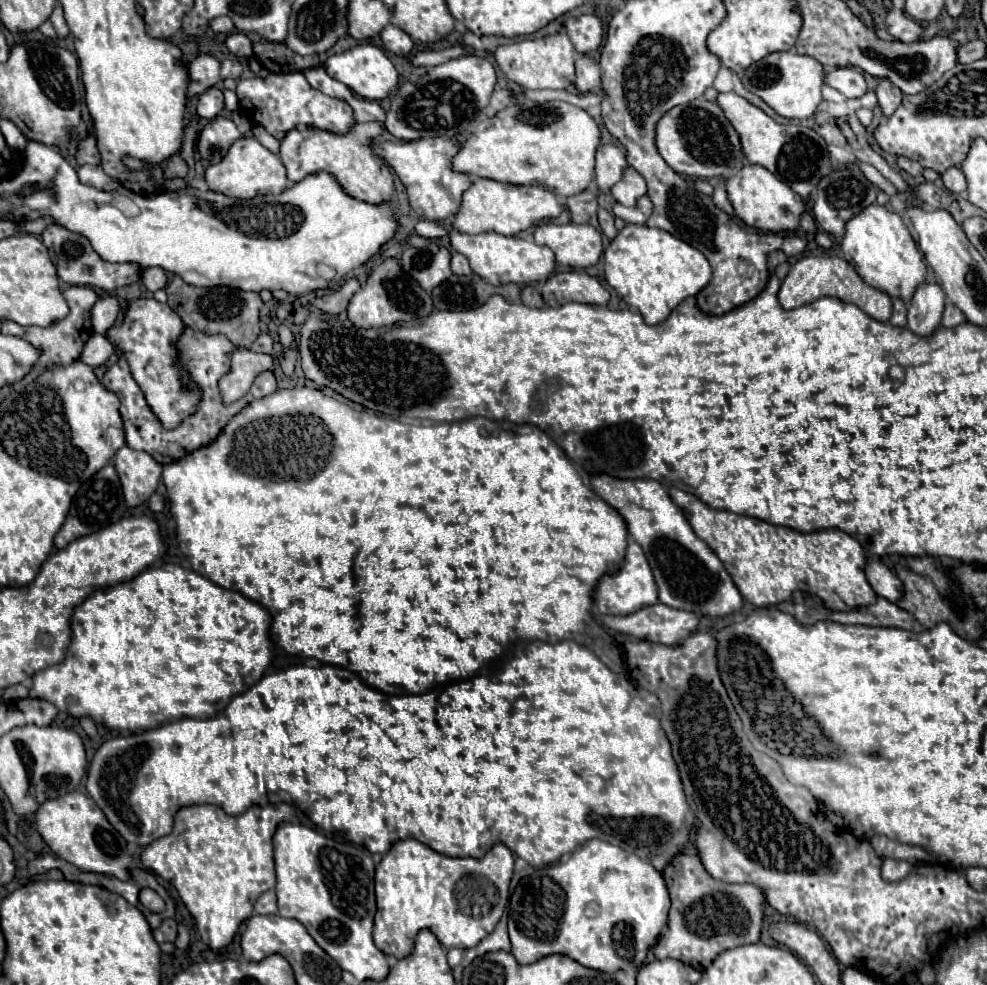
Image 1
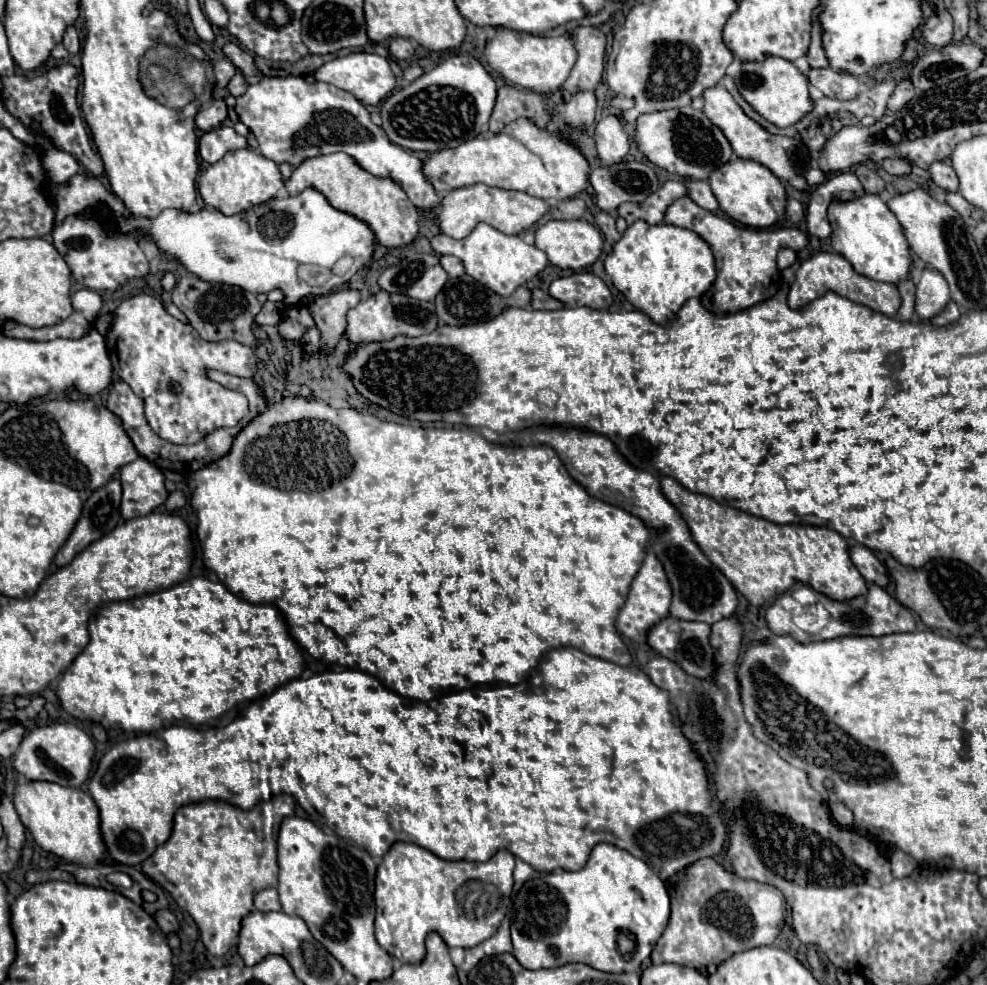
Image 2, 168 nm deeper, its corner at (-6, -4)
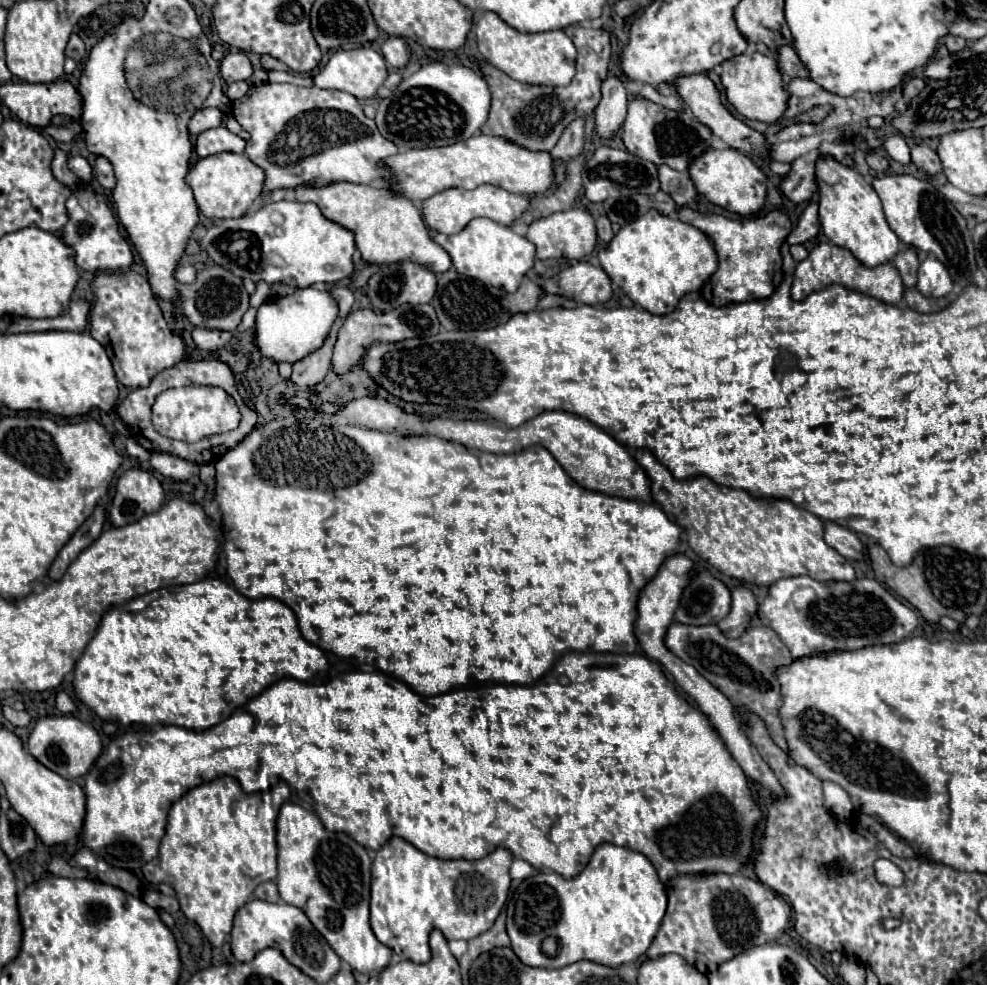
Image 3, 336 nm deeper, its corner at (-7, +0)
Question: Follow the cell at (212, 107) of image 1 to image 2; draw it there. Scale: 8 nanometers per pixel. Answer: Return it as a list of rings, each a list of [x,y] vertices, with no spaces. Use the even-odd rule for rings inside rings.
[[[216,100],[210,108],[206,108],[206,110],[200,110],[198,114],[196,114],[196,128],[198,130],[202,130],[202,132],[208,132],[208,130],[214,130],[214,128],[218,128],[224,120],[226,120],[226,104],[224,104],[224,100]]]

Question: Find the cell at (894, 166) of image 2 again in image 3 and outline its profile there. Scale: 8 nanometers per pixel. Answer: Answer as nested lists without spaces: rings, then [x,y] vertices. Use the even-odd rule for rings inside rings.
[[[867,154],[867,164],[877,172],[877,174],[885,174],[889,170],[889,160],[881,154]]]

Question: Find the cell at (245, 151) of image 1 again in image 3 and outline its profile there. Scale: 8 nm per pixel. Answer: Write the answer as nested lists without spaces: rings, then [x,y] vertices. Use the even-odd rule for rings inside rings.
[[[221,152],[199,160],[187,174],[187,184],[193,188],[195,202],[207,218],[239,218],[261,196],[265,172],[249,160],[247,154]]]

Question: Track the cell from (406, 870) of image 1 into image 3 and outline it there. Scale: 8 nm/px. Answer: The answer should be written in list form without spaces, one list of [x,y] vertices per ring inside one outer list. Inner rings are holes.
[[[393,836],[371,866],[371,928],[377,940],[391,948],[395,942],[407,960],[423,964],[429,960],[427,938],[433,928],[439,928],[447,940],[471,940],[483,934],[493,926],[507,900],[511,862],[513,856],[507,848],[497,848],[475,862],[439,860]]]

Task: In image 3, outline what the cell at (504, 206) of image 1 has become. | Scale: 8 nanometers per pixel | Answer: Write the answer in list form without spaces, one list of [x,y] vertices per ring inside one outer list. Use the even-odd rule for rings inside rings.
[[[481,184],[477,186],[475,190],[463,190],[463,188],[449,188],[449,190],[443,190],[427,200],[423,200],[423,206],[421,206],[421,212],[423,212],[423,220],[427,222],[427,226],[431,230],[437,230],[437,232],[443,232],[443,234],[457,234],[461,232],[473,218],[479,218],[479,216],[485,216],[485,218],[491,218],[503,226],[511,226],[523,212],[527,212],[531,206],[529,198],[521,196],[521,194],[513,194],[513,192],[507,192],[499,186],[493,186],[493,184]]]

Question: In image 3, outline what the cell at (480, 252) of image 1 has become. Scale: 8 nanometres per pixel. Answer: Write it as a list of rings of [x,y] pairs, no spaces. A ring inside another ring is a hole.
[[[475,218],[467,224],[463,232],[453,236],[435,234],[433,240],[449,252],[453,266],[459,274],[481,280],[483,284],[501,288],[505,292],[515,292],[527,270],[531,270],[535,264],[535,244],[489,218]]]

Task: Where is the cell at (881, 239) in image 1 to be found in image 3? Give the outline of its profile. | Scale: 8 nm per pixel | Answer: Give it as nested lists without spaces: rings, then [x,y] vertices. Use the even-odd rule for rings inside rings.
[[[821,158],[817,164],[819,182],[819,220],[823,234],[851,254],[865,266],[873,268],[879,264],[891,264],[899,254],[899,238],[889,228],[885,212],[875,188],[853,168],[839,164],[831,158]]]

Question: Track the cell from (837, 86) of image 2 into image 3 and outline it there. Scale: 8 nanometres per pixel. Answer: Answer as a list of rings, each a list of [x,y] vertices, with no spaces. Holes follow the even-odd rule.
[[[785,46],[785,48],[779,48],[779,56],[777,56],[777,62],[779,62],[779,68],[783,74],[789,74],[789,76],[799,76],[799,78],[809,78],[809,70],[805,68],[805,64],[801,62],[797,50],[793,46]]]

